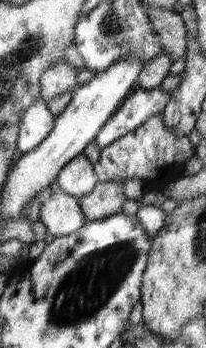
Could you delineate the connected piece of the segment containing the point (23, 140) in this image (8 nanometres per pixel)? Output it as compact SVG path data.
M44 99L33 104L25 111L23 121L20 122L20 136L17 150L21 154L28 153L41 146L53 130L54 116L49 112Z

